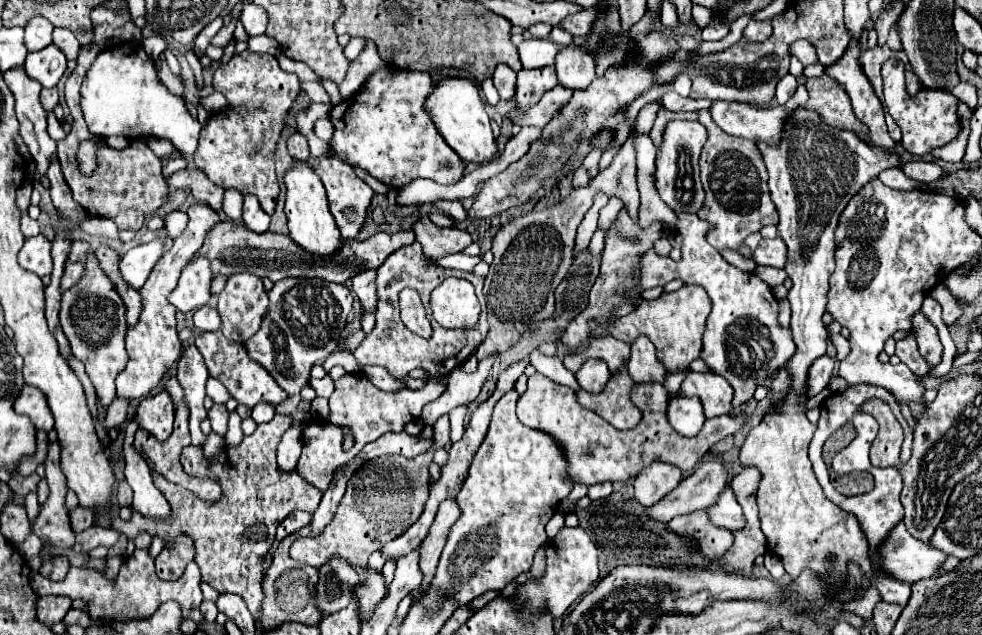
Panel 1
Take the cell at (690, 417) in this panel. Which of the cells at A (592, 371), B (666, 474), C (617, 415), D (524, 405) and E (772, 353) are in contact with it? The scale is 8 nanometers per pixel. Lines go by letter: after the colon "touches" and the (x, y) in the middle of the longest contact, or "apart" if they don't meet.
A: apart
B: apart
C: apart
D: touches (676, 430)
E: apart

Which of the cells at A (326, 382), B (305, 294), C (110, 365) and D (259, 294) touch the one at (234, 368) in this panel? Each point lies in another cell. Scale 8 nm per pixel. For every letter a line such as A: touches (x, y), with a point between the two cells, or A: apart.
A: apart
B: touches (265, 370)
C: apart
D: touches (229, 339)

